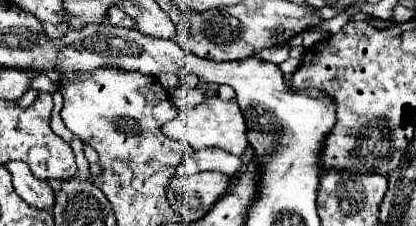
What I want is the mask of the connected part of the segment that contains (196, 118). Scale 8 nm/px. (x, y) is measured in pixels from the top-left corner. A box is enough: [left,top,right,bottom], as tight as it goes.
[161,96,245,156]

